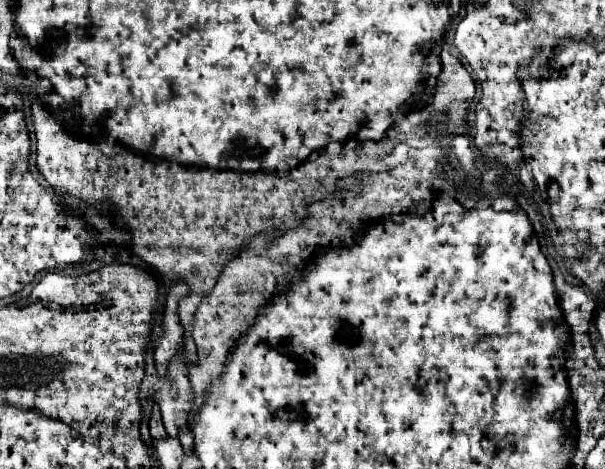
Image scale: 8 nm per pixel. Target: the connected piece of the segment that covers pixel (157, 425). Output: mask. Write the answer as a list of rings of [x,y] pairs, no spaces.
[[[159,404],[153,406],[153,412],[151,412],[151,438],[157,440],[157,438],[165,438],[167,432],[163,428],[163,420],[161,420],[161,412],[159,412]]]

